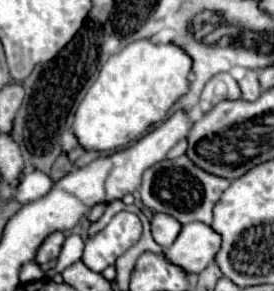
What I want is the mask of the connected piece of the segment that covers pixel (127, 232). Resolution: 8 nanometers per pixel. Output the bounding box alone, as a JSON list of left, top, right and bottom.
[82,212,140,274]

